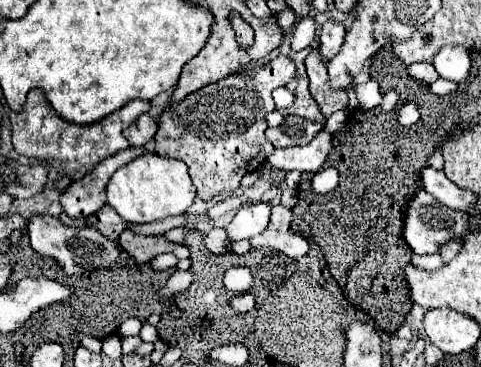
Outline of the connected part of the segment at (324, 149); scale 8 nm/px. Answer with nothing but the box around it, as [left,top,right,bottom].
[268,131,330,171]

